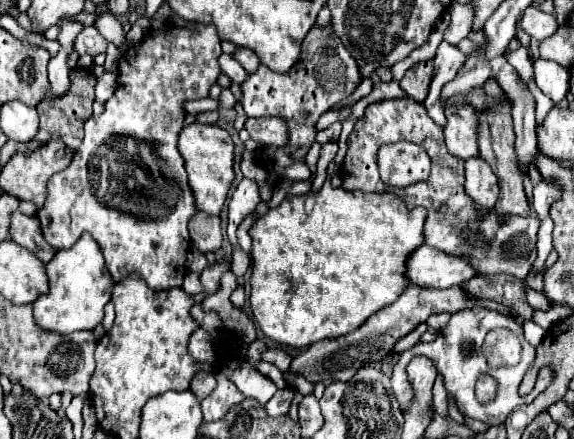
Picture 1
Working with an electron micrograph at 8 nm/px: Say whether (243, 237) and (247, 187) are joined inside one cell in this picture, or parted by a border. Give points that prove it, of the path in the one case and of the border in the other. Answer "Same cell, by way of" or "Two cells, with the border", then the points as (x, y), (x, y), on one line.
Two cells, with the border (239, 246), (237, 238), (238, 227), (242, 224), (242, 221), (245, 221), (247, 219), (247, 216), (255, 215)

